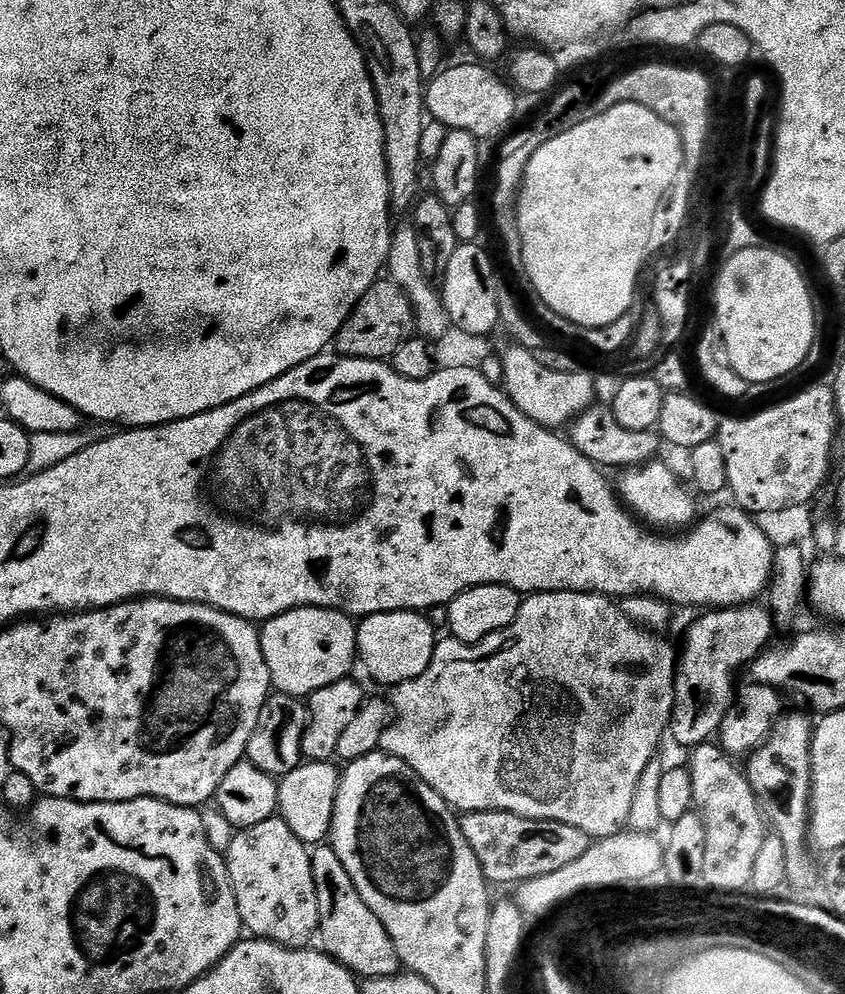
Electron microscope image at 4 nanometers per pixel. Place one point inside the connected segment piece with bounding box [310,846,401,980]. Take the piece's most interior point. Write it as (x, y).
(349, 931)

